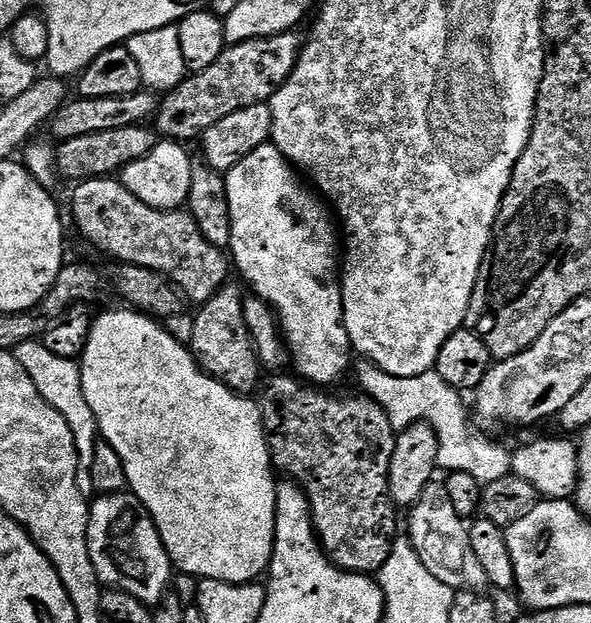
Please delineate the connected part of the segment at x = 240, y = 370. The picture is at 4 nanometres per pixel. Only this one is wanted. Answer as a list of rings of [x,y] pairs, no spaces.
[[[228,283],[219,288],[204,305],[198,306],[199,314],[191,325],[189,348],[203,372],[217,379],[225,387],[240,395],[251,395],[260,388],[259,373],[261,366],[253,339],[249,339],[249,329],[245,327],[245,289],[242,284]]]

